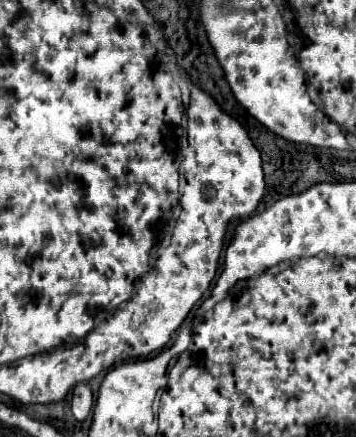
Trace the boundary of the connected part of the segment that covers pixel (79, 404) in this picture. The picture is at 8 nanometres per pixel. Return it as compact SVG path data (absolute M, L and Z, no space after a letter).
M79 383L73 389L73 399L71 399L71 413L77 421L83 421L93 409L93 393L87 383Z

